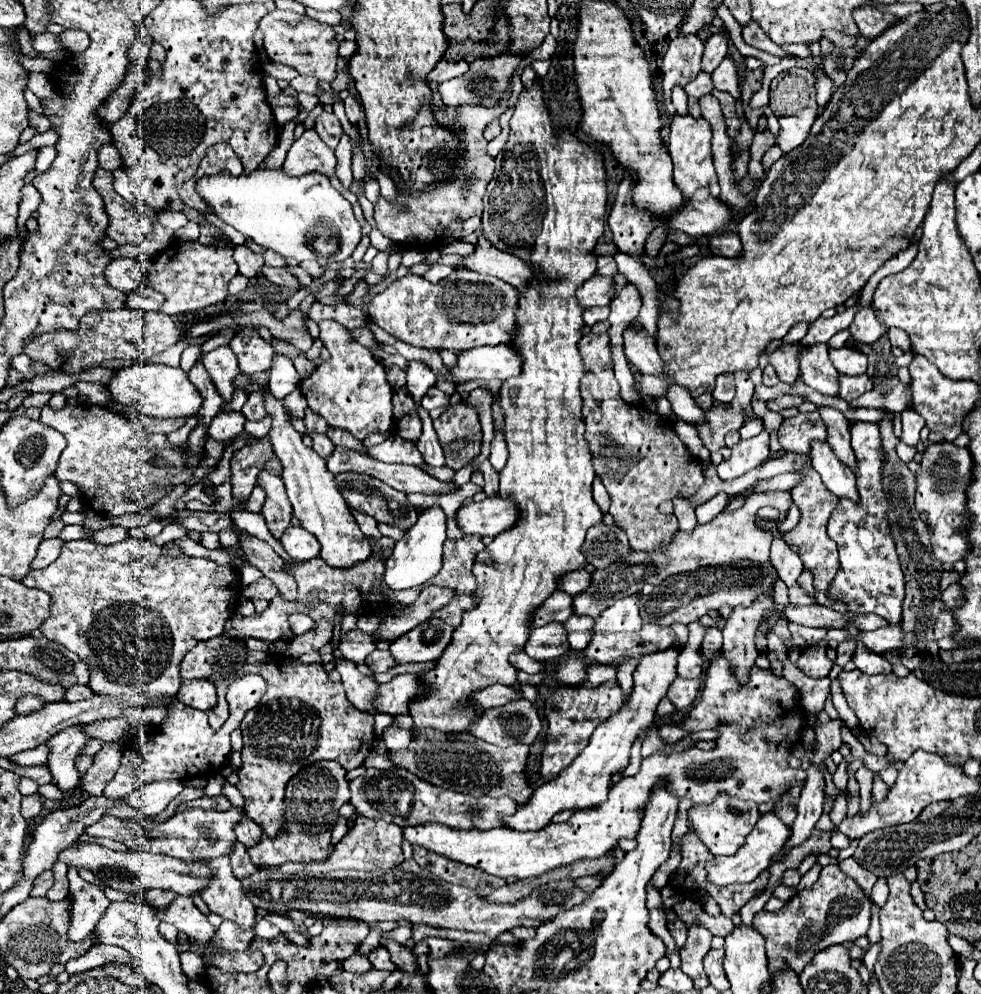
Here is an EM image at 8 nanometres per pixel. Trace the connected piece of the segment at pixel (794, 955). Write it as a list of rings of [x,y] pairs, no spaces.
[[[824,866],[812,888],[800,890],[778,912],[758,912],[752,926],[766,938],[766,954],[772,976],[776,970],[784,968],[784,964],[794,972],[802,972],[816,952],[832,944],[856,940],[868,932],[870,902],[860,886],[848,878],[840,866]]]

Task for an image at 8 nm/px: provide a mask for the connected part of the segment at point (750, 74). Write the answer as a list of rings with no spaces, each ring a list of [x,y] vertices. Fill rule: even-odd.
[[[762,68],[758,70],[738,70],[738,74],[744,76],[744,82],[742,82],[742,98],[744,98],[744,104],[748,104],[748,100],[752,98],[752,94],[756,90],[760,90],[762,86]]]

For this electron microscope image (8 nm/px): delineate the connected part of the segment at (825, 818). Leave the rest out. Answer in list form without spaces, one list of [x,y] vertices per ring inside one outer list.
[[[827,798],[826,805],[827,807],[824,807],[822,816],[817,822],[815,828],[818,830],[830,831],[830,830],[834,830],[834,824],[831,822],[830,817],[829,817],[829,814],[833,807],[833,802]]]

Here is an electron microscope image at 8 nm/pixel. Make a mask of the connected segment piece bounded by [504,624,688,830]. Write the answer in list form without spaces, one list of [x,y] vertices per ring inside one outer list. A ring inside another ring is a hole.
[[[674,624],[672,630],[674,630],[678,646],[670,646],[666,650],[646,654],[640,658],[640,664],[634,670],[634,688],[632,688],[632,696],[628,698],[628,704],[624,704],[620,708],[620,712],[616,712],[616,716],[612,716],[612,720],[606,720],[604,724],[600,724],[596,728],[596,732],[590,738],[590,744],[584,748],[584,752],[564,772],[560,772],[558,778],[536,788],[534,794],[524,804],[518,806],[516,814],[508,816],[508,820],[504,820],[504,824],[508,828],[540,830],[552,820],[552,816],[556,812],[590,808],[592,804],[600,804],[600,800],[604,800],[604,796],[608,796],[610,774],[616,770],[624,770],[630,764],[632,742],[644,728],[648,728],[654,722],[658,702],[666,696],[670,684],[678,678],[676,664],[678,664],[682,646],[686,644],[688,628],[684,624]]]

